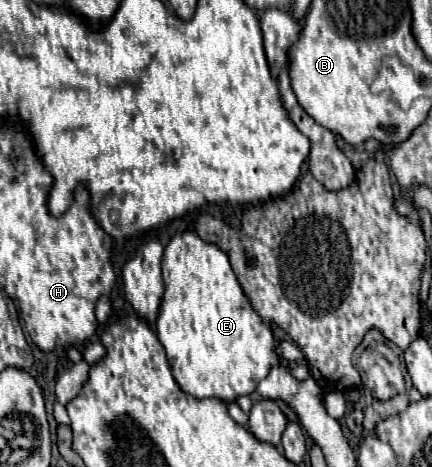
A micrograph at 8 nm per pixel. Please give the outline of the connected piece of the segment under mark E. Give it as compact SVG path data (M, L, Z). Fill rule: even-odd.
M185 231L168 242L162 260L162 276L166 290L158 310L156 334L160 344L166 348L166 358L176 384L198 400L216 396L224 402L234 402L240 396L252 394L258 382L268 376L270 368L278 364L278 356L274 354L270 326L248 302L236 274L230 268L228 256L218 250L218 246L200 240L193 231Z

